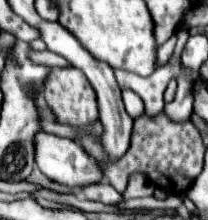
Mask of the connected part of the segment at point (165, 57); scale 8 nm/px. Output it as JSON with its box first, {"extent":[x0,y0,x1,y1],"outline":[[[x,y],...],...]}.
{"extent":[157,36,176,68],"outline":[[[172,36],[167,42],[165,42],[159,49],[157,49],[157,64],[159,68],[166,64],[171,58],[176,45],[176,36]]]}

